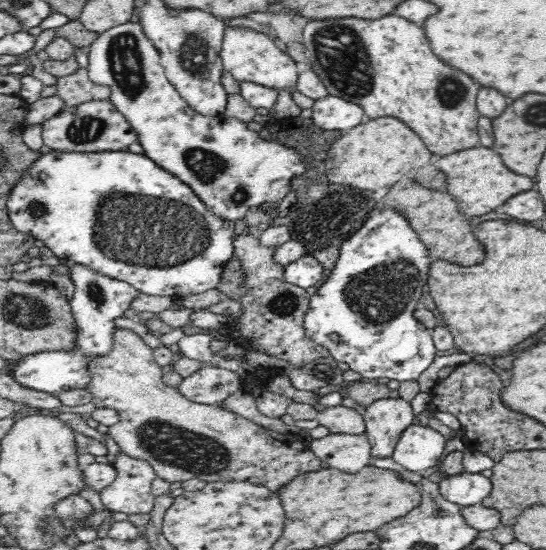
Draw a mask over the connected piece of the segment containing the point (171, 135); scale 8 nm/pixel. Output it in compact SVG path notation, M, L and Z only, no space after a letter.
M135 19L100 33L96 41L89 45L88 62L88 78L95 85L111 90L110 102L126 118L131 129L136 131L143 154L164 167L164 171L176 175L182 183L188 184L208 211L222 220L236 223L239 229L244 227L244 217L250 207L256 213L263 203L280 203L292 191L292 179L304 173L306 167L298 151L279 143L270 143L258 131L248 128L247 123L241 119L225 113L218 117L205 116L190 108L169 83L159 51L146 37L140 21Z

